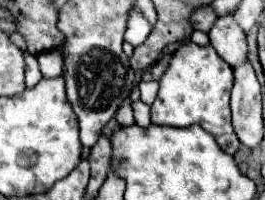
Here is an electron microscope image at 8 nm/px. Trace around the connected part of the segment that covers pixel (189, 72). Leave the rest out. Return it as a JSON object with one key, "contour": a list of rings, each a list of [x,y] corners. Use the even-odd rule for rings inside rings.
{"contour":[[[193,42],[181,44],[159,80],[161,88],[151,104],[151,122],[159,126],[177,126],[185,128],[191,124],[199,124],[209,134],[215,136],[215,140],[221,144],[221,148],[229,154],[235,154],[239,148],[239,138],[235,136],[235,130],[231,126],[231,110],[229,110],[229,94],[233,88],[233,70],[227,62],[221,60],[221,56],[207,46],[197,46]]]}

